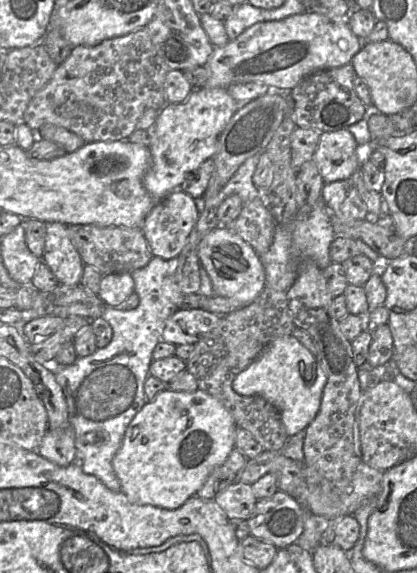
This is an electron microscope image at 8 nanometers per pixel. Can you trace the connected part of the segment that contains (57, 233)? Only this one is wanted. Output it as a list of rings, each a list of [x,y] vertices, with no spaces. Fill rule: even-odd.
[[[46,223],[45,249],[41,259],[51,269],[60,284],[79,285],[84,263],[73,244],[68,225]]]

